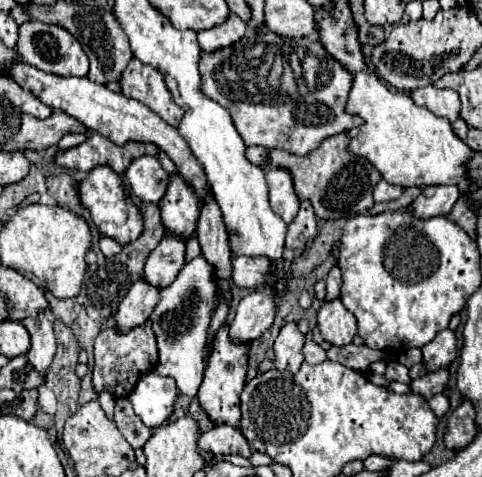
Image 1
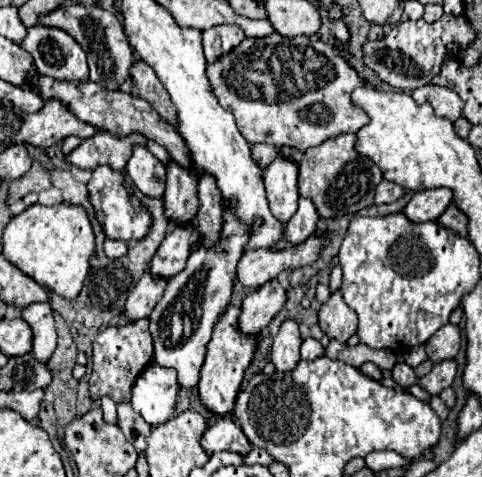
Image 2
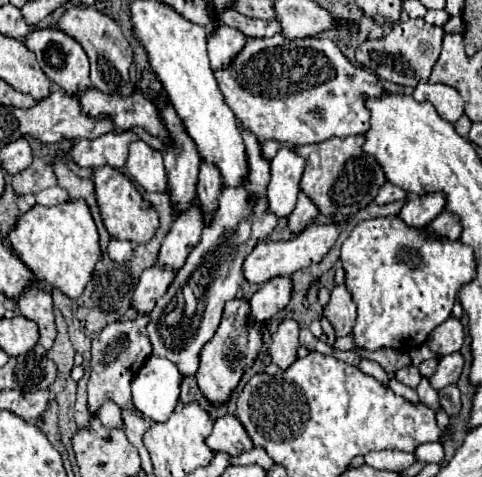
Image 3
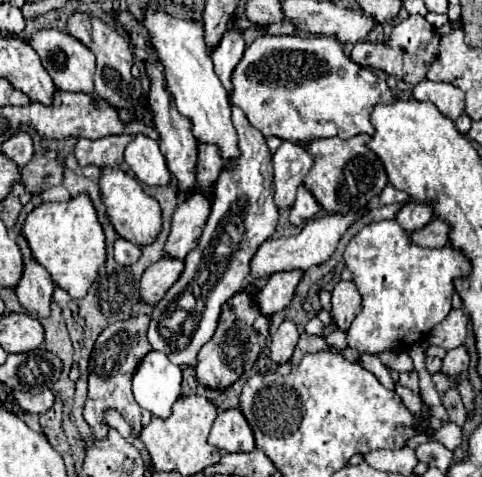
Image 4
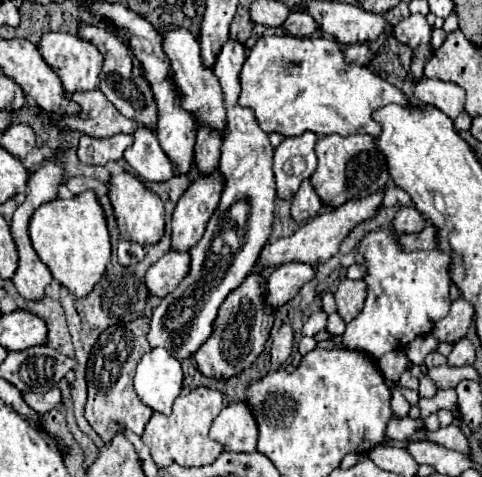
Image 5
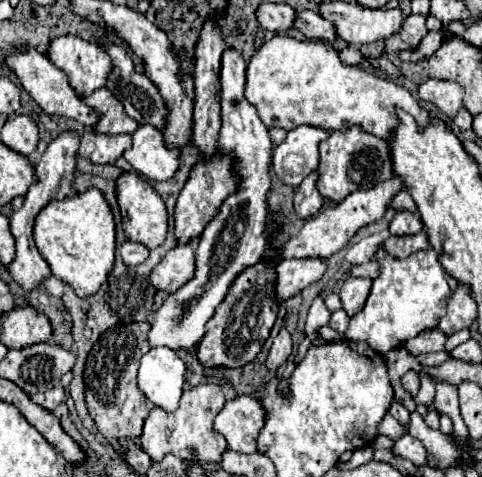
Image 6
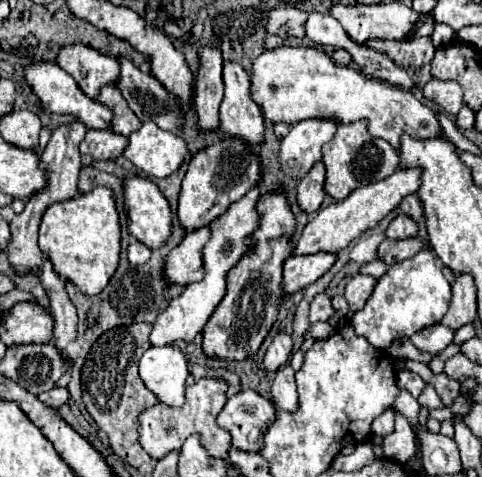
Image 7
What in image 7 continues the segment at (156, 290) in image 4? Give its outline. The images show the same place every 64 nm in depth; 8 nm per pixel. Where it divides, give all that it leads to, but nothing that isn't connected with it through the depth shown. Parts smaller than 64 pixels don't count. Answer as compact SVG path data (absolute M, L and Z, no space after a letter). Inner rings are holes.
M208 226L198 228L184 236L184 240L174 248L162 268L164 278L170 286L186 286L190 282L196 282L204 276L202 268L202 248L210 236Z

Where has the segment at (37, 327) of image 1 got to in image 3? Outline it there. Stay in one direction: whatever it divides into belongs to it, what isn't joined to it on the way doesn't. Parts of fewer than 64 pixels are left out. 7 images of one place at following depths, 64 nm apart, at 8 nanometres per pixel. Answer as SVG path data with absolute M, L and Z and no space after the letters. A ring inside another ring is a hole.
M42 286L30 288L24 292L24 296L18 300L18 308L22 316L38 324L38 346L42 346L46 352L52 348L52 340L56 338L56 324L54 324L54 306L50 292L44 292Z

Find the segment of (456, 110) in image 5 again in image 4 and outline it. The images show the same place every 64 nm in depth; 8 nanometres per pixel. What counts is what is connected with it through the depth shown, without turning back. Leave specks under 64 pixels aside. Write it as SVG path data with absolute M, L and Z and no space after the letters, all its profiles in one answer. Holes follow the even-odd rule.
M422 80L414 88L412 96L420 102L432 102L450 120L456 120L464 112L464 92L446 82Z

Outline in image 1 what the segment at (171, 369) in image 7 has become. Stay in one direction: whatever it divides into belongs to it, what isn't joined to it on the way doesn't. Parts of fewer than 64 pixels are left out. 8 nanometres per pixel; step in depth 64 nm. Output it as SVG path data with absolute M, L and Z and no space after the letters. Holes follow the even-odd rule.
M156 370L144 374L132 394L128 396L136 416L144 426L156 430L172 414L176 400L176 384L168 376L160 376Z

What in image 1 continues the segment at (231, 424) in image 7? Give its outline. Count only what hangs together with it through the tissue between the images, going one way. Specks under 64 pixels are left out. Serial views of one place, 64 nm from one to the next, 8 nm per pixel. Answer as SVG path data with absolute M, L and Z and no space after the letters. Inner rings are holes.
M226 424L214 426L212 430L200 434L198 448L208 456L240 454L244 458L250 458L250 454L252 454L246 438L242 436L242 432L232 428L232 426L226 426Z

